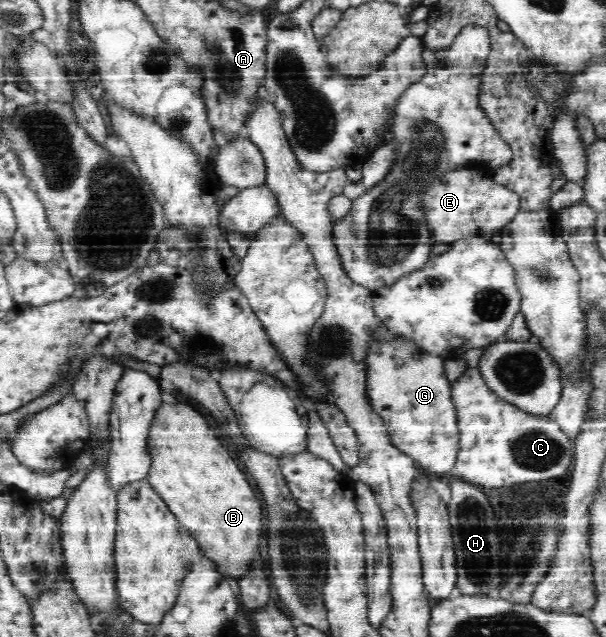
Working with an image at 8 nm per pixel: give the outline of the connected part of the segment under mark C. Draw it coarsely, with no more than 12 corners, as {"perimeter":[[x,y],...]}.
{"perimeter":[[479,368],[452,383],[460,450],[481,487],[565,480],[576,444],[501,399]]}

